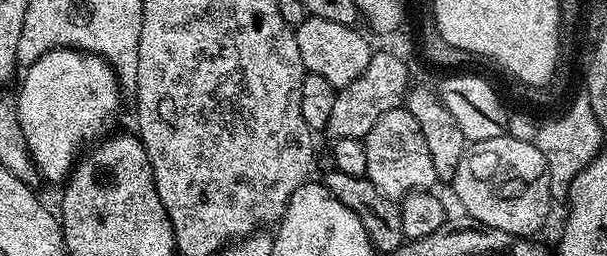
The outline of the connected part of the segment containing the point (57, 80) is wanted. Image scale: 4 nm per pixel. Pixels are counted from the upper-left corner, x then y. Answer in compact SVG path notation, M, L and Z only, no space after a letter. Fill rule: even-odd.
M76 50L47 52L26 68L22 75L23 84L19 87L19 99L17 98L19 117L23 121L21 133L25 133L27 148L40 176L51 183L62 184L77 162L77 156L80 154L79 147L86 148L102 140L112 130L111 122L119 111L120 83L113 67L106 60L100 56L84 54Z

